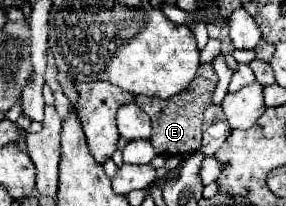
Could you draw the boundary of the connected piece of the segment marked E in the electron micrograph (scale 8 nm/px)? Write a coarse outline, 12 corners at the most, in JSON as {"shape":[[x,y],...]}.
{"shape":[[211,63],[185,93],[135,97],[151,117],[157,155],[201,147],[217,75]]}

